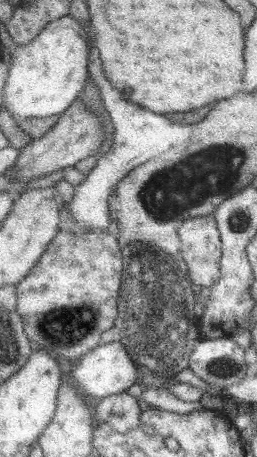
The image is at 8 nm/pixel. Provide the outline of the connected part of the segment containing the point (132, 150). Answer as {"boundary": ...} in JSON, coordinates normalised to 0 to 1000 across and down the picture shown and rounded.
{"boundary":[[[385,118],[385,127],[350,125],[350,171],[389,193],[412,239],[447,274],[444,313],[393,346],[381,346],[374,361],[339,383],[339,394],[323,403],[300,405],[292,433],[265,451],[284,475],[300,479],[300,488],[331,495],[331,503],[424,503],[440,495],[432,427],[447,422],[459,405],[521,368],[564,359],[576,350],[611,346],[642,330],[661,330],[696,311],[732,309],[747,276],[673,267],[673,263],[642,258],[646,252],[564,241],[533,228],[502,228],[502,219],[486,219],[479,206],[455,193],[440,193],[432,179],[416,179],[393,118]]]}

